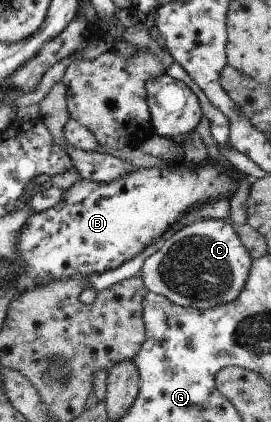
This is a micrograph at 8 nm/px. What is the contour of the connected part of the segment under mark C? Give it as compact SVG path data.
M202 219L178 229L164 239L156 252L144 260L136 275L140 276L140 280L151 293L162 295L170 302L184 308L188 306L196 310L206 310L217 304L236 300L248 278L252 260L253 258L248 256L248 252L240 244L233 224L228 219Z

